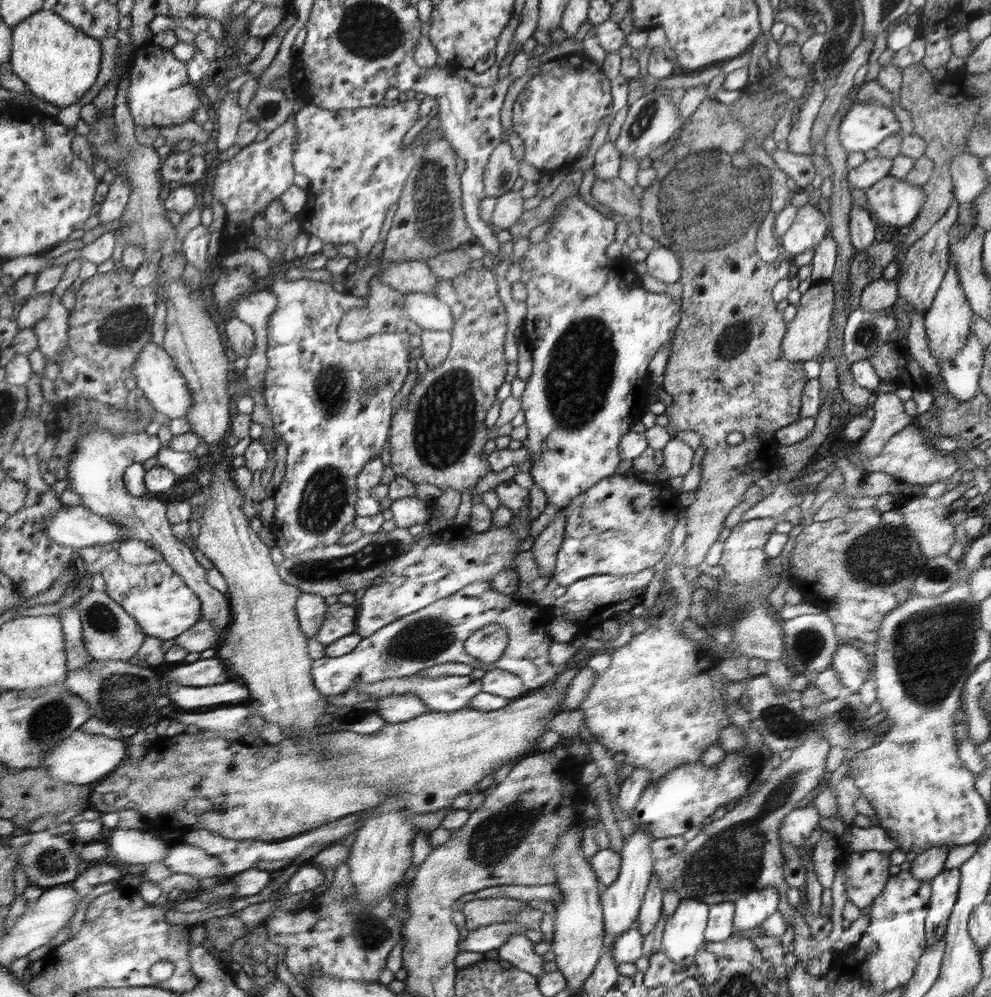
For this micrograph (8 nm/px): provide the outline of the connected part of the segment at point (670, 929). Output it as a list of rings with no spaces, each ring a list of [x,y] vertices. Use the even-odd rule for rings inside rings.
[[[683,898],[669,916],[663,930],[662,952],[674,962],[693,970],[696,953],[705,943],[709,904],[702,899]]]

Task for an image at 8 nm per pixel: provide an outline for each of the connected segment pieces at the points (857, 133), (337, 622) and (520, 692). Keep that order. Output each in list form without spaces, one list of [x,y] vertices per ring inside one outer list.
[[[855,102],[840,124],[840,143],[848,154],[864,153],[898,133],[903,131],[890,107],[882,103]]]
[[[340,602],[333,606],[327,606],[326,613],[324,613],[324,623],[314,637],[316,641],[326,647],[355,633],[357,629],[357,608],[355,604],[344,606]]]
[[[492,670],[481,678],[484,692],[500,696],[510,701],[519,699],[528,693],[525,682],[515,674],[506,670]]]

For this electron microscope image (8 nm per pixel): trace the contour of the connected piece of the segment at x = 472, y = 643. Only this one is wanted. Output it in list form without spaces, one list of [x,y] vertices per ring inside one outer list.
[[[494,623],[478,630],[466,643],[465,649],[474,658],[481,659],[484,666],[495,663],[507,647],[507,632],[502,625]]]

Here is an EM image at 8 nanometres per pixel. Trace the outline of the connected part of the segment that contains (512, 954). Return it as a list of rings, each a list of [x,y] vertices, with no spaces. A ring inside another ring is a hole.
[[[515,932],[501,946],[498,954],[500,959],[510,962],[516,969],[525,970],[525,972],[534,975],[538,979],[545,974],[546,970],[542,967],[544,958],[536,953],[534,944],[524,933]]]

